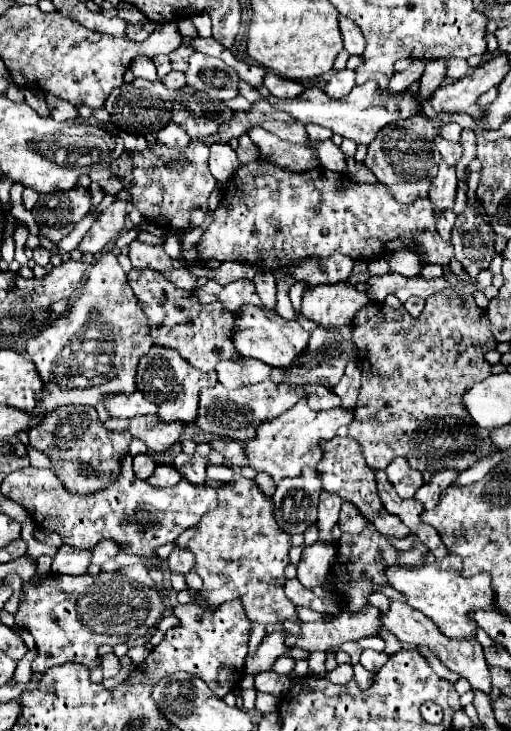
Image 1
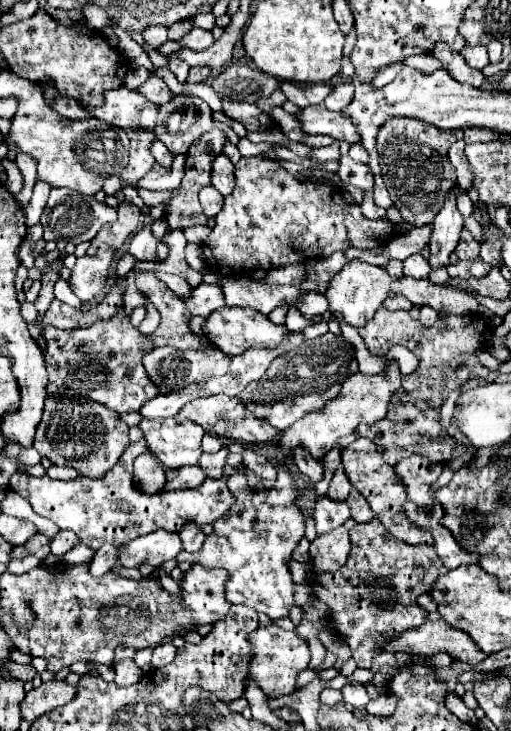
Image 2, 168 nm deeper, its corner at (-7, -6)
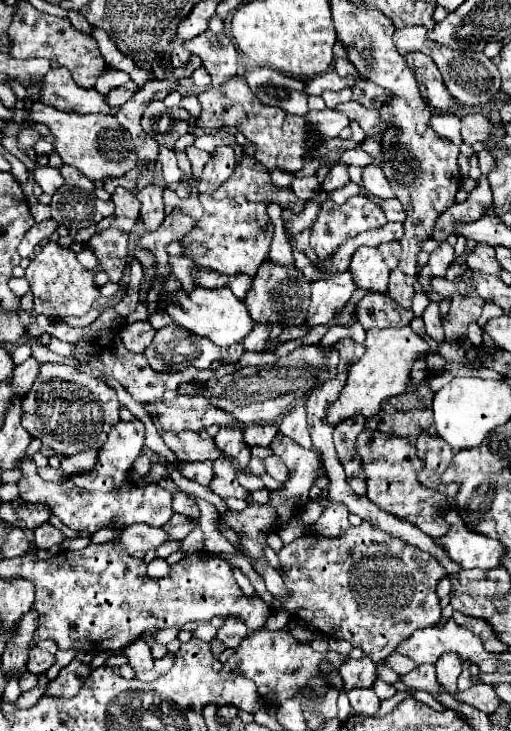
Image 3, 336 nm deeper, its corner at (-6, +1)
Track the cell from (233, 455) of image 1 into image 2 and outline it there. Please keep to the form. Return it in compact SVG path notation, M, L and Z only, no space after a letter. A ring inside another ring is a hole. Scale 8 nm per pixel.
M246 448L242 452L242 462L244 462L244 466L248 470L252 470L260 478L268 478L268 480L274 480L276 478L276 468L264 456L260 456L258 452L254 452L250 448Z

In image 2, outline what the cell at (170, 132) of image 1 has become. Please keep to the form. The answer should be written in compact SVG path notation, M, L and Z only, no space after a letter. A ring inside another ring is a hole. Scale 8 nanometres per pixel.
M178 154L178 156L174 156L170 168L162 168L156 164L156 168L152 168L146 176L140 179L136 188L148 188L148 190L174 190L174 188L178 188L180 180L182 180L184 160L186 160L186 154Z

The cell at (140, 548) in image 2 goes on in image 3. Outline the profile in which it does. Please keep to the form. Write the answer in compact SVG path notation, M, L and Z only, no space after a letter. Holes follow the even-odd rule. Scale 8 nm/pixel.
M175 513L171 517L171 521L163 529L171 535L173 541L181 541L181 539L185 539L195 529L195 525L193 525L193 521L185 521L185 517L181 517L179 513Z

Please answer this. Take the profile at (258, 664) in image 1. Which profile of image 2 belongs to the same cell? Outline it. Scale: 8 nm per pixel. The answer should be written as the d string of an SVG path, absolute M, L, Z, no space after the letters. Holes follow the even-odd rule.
M274 624L260 626L248 638L254 646L252 650L254 656L250 662L250 678L264 690L266 696L272 696L272 698L294 692L298 672L308 668L308 662L310 662L308 644L302 638L298 638L294 632L286 632Z

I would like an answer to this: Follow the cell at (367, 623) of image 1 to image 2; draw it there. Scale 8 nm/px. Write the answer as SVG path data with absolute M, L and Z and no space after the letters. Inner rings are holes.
M426 620L420 628L408 628L402 636L394 636L394 640L382 644L380 650L418 656L448 652L450 656L460 656L460 660L474 666L486 658L486 654L482 654L472 640L468 640L460 630L446 626L444 620Z

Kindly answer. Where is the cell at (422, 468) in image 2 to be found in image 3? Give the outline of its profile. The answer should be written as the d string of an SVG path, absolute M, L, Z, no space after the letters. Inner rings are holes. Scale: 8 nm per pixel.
M421 431L415 447L417 447L417 455L425 461L425 469L419 473L419 481L425 487L443 491L441 475L445 473L445 469L453 459L451 447L445 441L441 441L441 437L429 435L427 431Z

